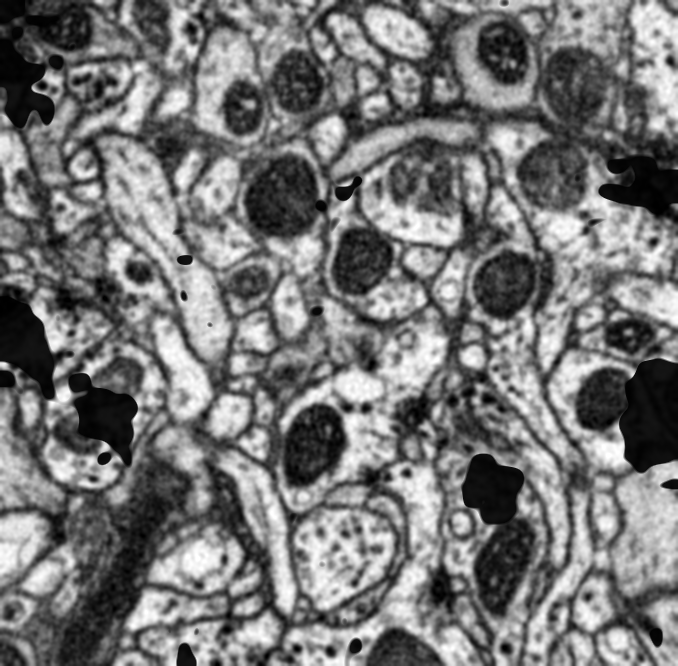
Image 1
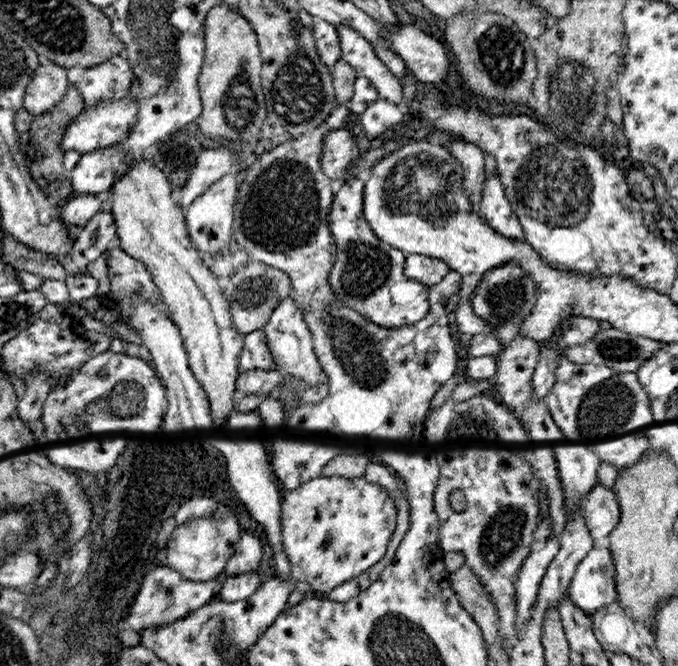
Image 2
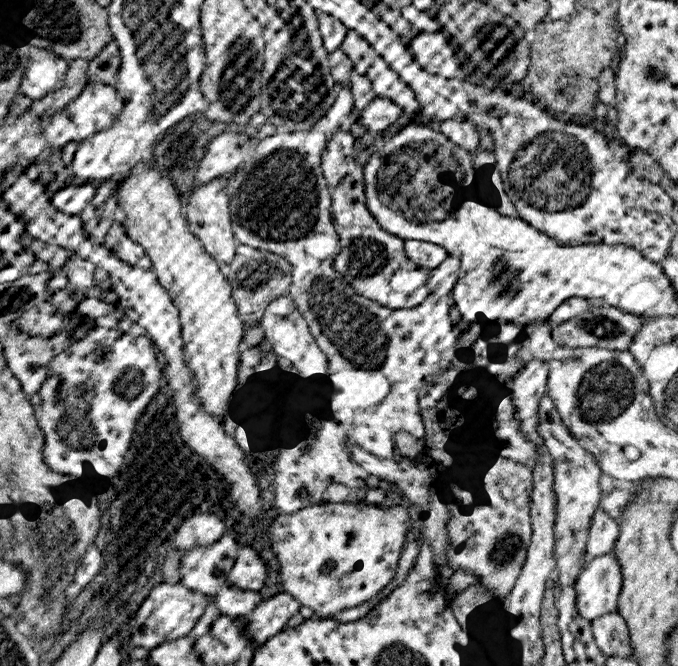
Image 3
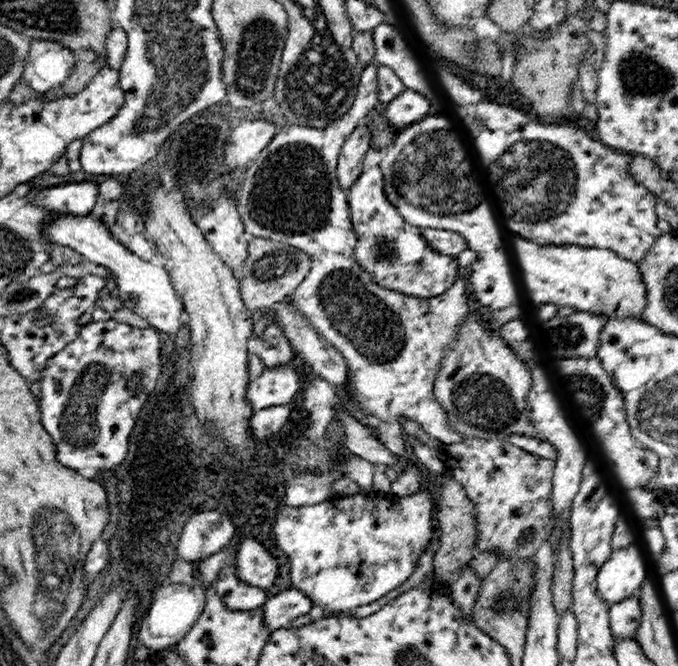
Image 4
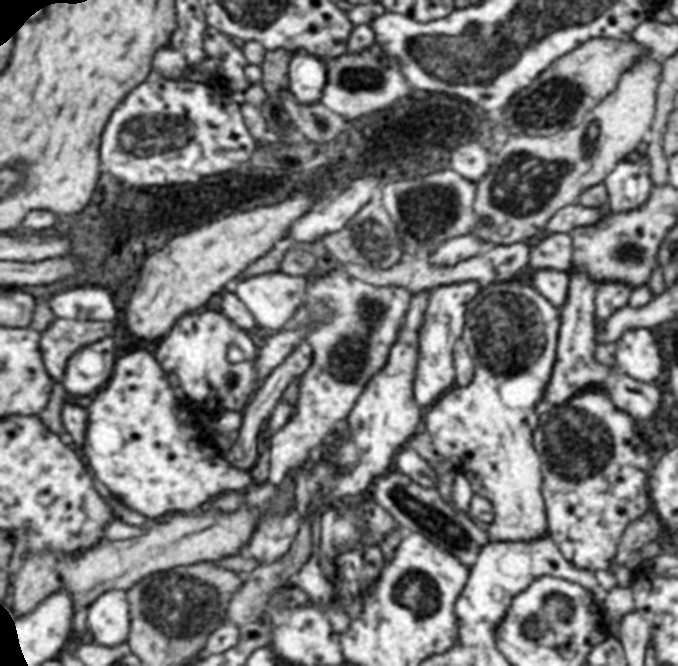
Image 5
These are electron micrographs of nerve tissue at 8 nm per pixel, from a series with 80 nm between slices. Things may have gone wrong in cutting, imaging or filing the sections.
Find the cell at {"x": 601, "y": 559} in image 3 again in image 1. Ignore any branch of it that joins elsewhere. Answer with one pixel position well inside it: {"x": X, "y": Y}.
{"x": 593, "y": 609}

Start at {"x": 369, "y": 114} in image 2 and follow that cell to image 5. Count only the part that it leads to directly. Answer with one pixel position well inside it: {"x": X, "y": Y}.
{"x": 552, "y": 285}

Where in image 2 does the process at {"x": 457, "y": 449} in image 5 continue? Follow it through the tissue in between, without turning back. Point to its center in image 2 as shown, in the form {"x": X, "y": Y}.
{"x": 416, "y": 200}

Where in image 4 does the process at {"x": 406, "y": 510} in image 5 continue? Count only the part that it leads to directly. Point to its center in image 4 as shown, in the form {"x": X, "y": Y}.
{"x": 578, "y": 335}

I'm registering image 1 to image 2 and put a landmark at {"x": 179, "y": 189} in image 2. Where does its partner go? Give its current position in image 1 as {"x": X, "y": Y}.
{"x": 178, "y": 178}

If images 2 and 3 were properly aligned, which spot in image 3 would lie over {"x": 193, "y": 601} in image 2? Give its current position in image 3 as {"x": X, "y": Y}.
{"x": 194, "y": 615}

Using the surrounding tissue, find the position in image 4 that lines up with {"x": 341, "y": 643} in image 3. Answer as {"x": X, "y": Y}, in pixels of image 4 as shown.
{"x": 351, "y": 639}

